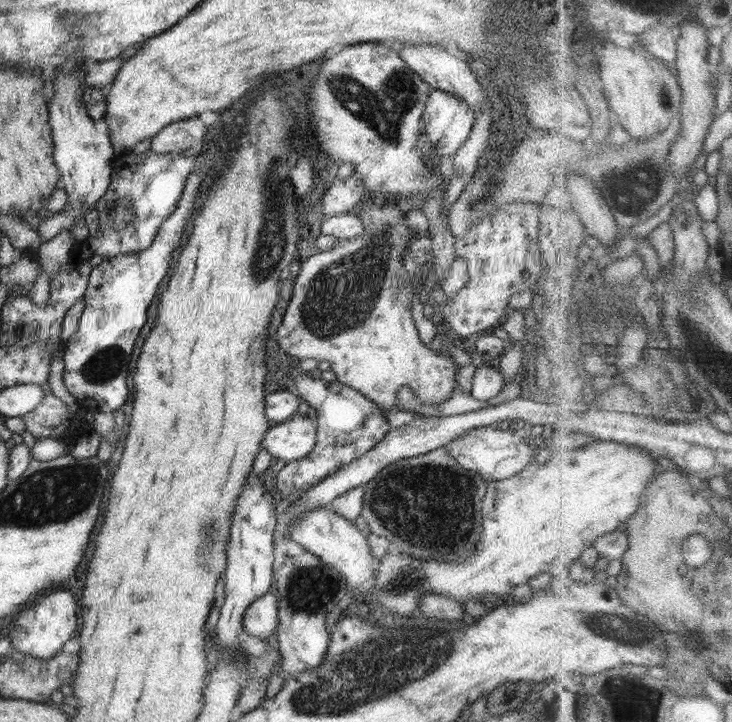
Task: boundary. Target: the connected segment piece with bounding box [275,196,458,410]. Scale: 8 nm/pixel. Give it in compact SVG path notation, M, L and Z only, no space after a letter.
M375 196L376 201L370 206L364 206L360 210L360 216L362 225L364 226L364 234L360 234L358 238L352 238L352 240L338 241L336 248L333 247L331 250L326 252L320 252L316 256L310 256L304 264L302 264L299 273L296 275L294 280L294 292L292 292L292 300L286 307L285 313L283 314L282 324L279 324L275 342L279 344L279 348L288 356L294 356L298 359L313 358L314 360L321 363L323 361L329 362L336 375L336 381L340 384L346 384L350 388L361 392L366 395L366 398L375 402L382 410L391 409L396 407L396 393L402 386L409 386L418 397L418 401L421 400L423 404L440 404L451 397L454 390L458 390L456 385L456 364L454 360L446 353L440 351L436 346L426 347L416 330L416 324L412 317L412 296L410 292L409 280L411 278L411 272L413 267L407 263L407 260L402 254L406 250L406 245L415 238L416 233L412 230L409 225L407 218L404 218L404 213L398 208L396 197L387 196Z

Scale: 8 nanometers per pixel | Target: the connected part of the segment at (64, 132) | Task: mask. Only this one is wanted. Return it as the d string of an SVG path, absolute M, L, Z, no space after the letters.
M78 59L72 66L58 66L56 75L52 75L52 95L48 100L49 123L51 126L54 151L53 157L60 173L60 186L67 194L68 210L62 213L49 214L48 218L40 221L38 234L42 240L55 238L64 230L72 231L74 221L82 219L87 208L96 209L97 202L108 192L113 166L114 155L109 136L99 133L94 127L94 119L87 113L82 102L84 59Z

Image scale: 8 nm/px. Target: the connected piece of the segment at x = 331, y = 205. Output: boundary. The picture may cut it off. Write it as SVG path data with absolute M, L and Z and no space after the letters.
M355 173L343 180L334 178L332 188L324 194L322 199L323 220L330 218L330 216L354 212L354 208L360 204L360 200L366 191L367 188L363 180Z

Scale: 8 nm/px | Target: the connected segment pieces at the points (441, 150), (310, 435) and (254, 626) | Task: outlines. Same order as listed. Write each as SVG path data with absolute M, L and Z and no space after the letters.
M434 87L430 89L423 115L424 128L422 128L422 135L419 138L423 160L428 160L432 157L443 158L456 152L465 143L475 121L473 108L467 102L448 91Z
M297 413L286 422L271 425L261 442L275 460L287 463L306 456L316 442L316 420Z
M274 589L254 600L243 616L243 630L265 643L273 640L278 623L278 599Z

